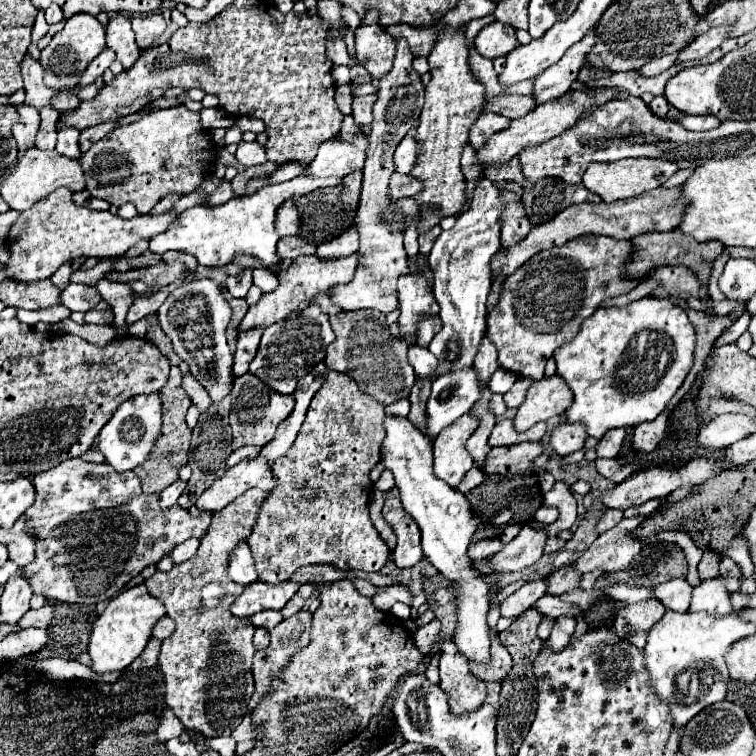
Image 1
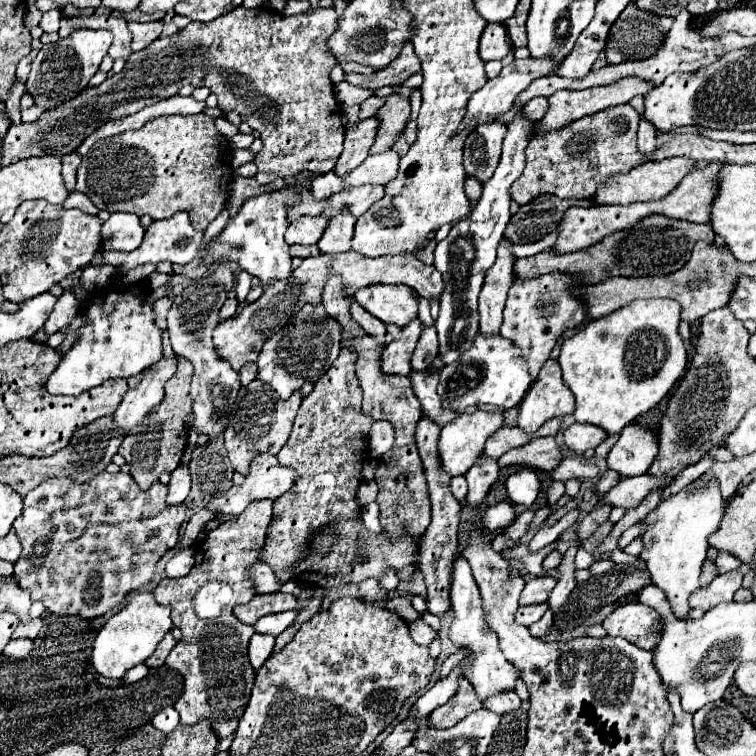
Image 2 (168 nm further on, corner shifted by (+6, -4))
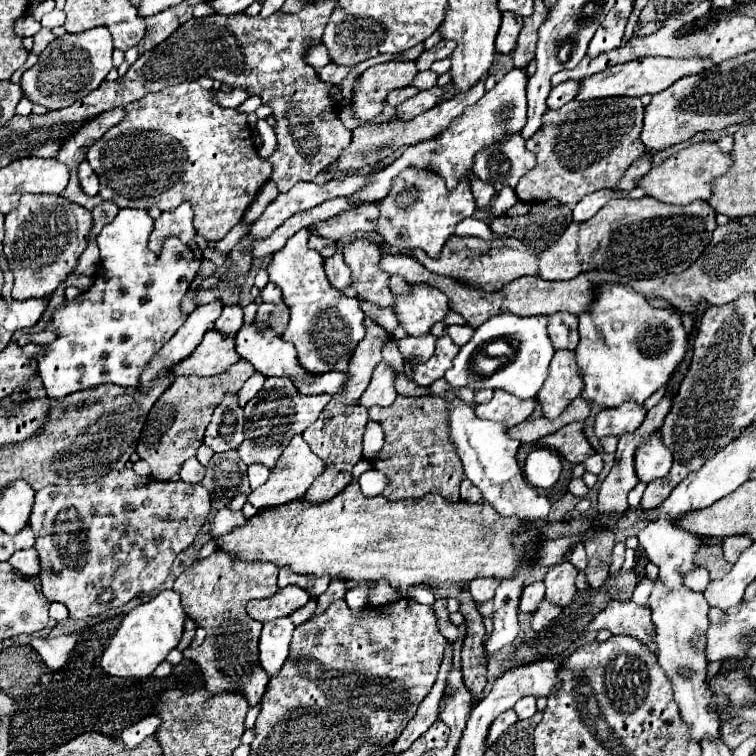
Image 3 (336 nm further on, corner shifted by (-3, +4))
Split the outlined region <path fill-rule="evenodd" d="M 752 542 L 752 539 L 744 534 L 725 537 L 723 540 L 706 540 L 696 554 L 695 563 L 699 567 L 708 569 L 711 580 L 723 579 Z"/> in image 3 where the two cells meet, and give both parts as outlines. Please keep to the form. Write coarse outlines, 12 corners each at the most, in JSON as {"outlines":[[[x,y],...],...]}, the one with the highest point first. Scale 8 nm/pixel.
{"outlines":[[[742,534],[720,542],[724,559],[735,564],[753,541]],[[720,539],[706,540],[695,563],[711,580],[723,579],[733,566],[724,559]]]}

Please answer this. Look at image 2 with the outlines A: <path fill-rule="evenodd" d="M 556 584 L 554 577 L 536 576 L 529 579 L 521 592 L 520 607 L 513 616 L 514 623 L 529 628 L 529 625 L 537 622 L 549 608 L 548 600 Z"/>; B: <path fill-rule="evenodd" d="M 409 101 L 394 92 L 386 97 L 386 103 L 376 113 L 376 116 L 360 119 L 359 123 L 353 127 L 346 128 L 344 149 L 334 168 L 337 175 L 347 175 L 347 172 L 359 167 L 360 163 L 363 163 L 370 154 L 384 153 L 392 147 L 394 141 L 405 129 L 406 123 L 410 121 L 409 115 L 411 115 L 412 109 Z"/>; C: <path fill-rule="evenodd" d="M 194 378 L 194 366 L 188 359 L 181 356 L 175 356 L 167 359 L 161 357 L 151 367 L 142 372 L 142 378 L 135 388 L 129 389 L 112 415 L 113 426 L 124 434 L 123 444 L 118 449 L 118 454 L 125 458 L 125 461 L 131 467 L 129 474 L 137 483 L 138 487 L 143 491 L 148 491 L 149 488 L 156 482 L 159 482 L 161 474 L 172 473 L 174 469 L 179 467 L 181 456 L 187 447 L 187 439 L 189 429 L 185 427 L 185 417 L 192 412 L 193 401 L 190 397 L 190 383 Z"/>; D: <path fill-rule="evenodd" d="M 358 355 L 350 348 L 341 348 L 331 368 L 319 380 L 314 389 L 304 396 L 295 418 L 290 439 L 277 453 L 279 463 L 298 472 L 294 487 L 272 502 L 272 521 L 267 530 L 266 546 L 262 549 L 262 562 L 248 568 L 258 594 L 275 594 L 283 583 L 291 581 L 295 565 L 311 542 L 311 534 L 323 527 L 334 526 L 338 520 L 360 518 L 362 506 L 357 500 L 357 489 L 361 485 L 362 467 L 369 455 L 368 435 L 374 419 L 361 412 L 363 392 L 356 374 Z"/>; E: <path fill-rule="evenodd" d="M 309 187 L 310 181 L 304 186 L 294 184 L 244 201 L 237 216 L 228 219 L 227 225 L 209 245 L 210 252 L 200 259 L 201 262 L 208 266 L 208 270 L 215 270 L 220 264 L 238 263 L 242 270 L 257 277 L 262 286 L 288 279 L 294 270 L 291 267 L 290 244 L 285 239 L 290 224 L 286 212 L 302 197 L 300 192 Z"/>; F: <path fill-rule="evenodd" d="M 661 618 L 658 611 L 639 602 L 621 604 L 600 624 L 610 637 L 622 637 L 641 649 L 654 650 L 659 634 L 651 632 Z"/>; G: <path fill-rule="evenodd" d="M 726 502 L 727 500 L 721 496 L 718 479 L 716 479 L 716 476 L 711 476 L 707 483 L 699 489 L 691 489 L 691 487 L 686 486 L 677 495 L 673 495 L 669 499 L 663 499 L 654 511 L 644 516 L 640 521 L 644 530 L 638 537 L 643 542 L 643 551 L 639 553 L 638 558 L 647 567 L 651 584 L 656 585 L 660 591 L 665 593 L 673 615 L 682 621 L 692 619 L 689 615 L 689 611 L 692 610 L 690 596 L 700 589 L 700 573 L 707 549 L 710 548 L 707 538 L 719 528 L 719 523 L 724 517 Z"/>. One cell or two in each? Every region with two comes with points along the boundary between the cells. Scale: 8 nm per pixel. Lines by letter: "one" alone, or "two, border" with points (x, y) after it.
A: two, border (547, 603), (533, 604), (520, 606)
B: two, border (376, 116), (380, 120), (380, 125), (374, 143), (369, 149), (370, 153)
C: two, border (178, 356), (176, 359), (176, 370), (174, 375), (164, 384), (161, 400), (125, 435)
D: two, border (262, 562), (266, 562), (271, 567), (282, 583)
E: one
F: one
G: one

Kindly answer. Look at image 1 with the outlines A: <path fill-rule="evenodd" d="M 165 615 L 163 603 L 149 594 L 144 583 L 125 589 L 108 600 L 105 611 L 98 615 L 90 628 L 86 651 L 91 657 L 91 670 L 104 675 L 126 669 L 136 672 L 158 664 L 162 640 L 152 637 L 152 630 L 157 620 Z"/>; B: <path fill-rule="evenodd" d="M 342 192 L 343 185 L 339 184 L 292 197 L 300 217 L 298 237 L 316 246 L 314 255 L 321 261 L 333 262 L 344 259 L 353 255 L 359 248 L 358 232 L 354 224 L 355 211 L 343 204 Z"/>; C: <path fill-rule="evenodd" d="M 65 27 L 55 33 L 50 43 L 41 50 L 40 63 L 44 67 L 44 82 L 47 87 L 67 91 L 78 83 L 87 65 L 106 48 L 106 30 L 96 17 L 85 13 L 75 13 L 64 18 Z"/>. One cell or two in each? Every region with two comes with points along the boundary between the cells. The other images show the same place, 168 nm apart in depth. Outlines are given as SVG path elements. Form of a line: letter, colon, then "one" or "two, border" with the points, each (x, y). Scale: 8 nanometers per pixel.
A: two, border (152, 637), (146, 642), (127, 668)
B: two, border (353, 223), (346, 231), (328, 241), (320, 242), (316, 246)
C: one

